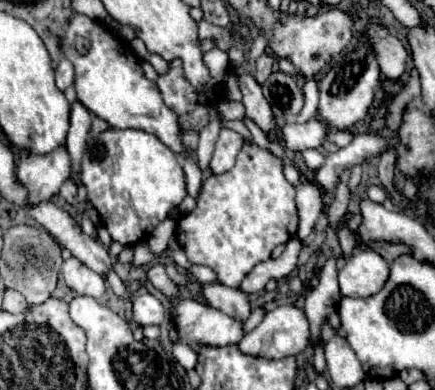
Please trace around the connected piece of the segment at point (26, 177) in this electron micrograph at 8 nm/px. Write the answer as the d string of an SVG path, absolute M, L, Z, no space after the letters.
M65 144L57 146L49 154L33 154L27 148L19 150L17 178L29 188L33 202L53 198L69 174L71 162Z

